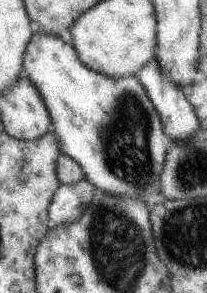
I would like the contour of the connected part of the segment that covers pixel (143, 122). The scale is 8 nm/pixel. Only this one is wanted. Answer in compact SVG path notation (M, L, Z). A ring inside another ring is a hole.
M30 22L30 26L34 31L34 34L31 36L31 39L25 48L24 56L22 57L22 70L20 73L23 77L29 78L32 81L32 84L37 88L37 91L41 94L43 103L51 118L51 131L55 134L56 140L59 142L62 155L69 156L81 166L81 169L85 174L84 178L87 179L87 181L90 181L95 189L104 191L106 194L111 194L112 196L117 196L118 198L145 202L146 206L151 209L153 203L151 203L149 199L151 199L155 193L160 193L160 175L168 149L172 144L172 139L165 135L161 118L159 117L155 106L151 103L146 89L139 83L136 76L112 78L96 72L94 69L87 67L87 65L78 58L76 49L73 45L63 42L59 36L54 36L41 31L35 22Z

